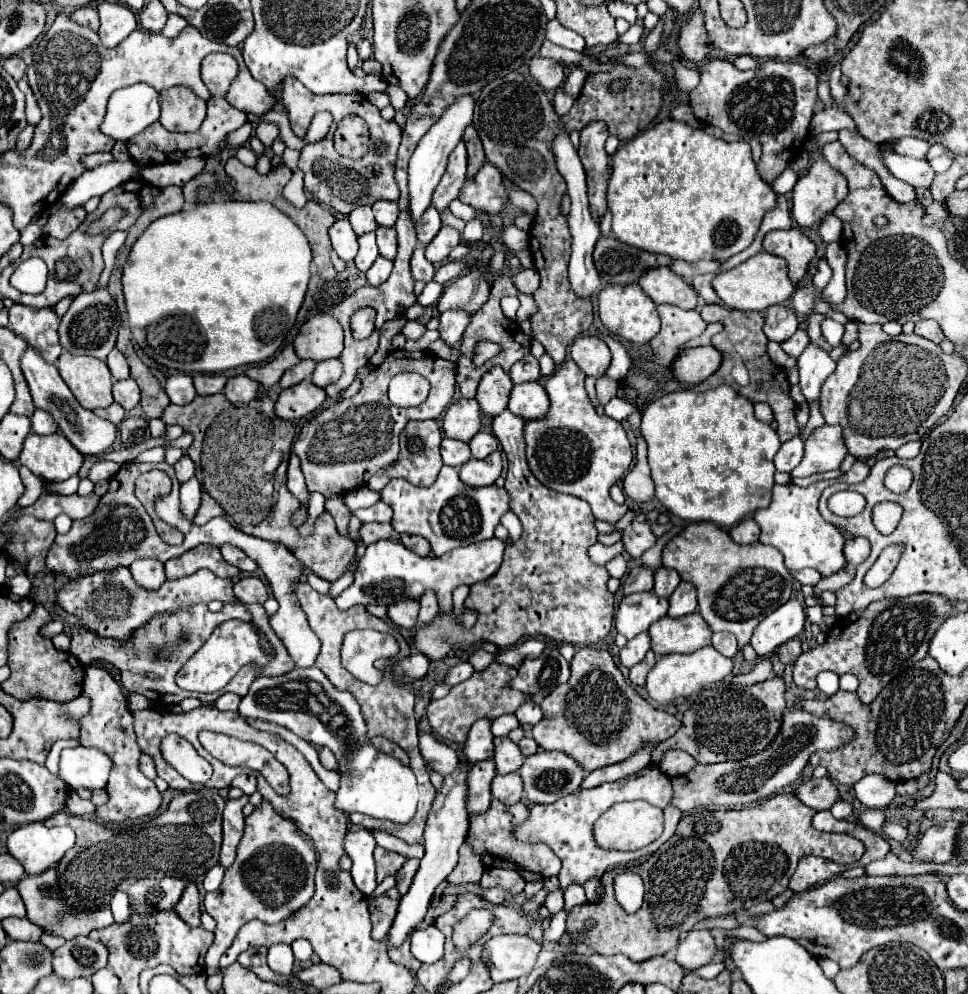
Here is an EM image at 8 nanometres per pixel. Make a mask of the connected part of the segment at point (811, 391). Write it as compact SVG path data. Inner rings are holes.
M808 345L804 349L804 353L798 357L798 369L800 369L800 389L802 395L806 397L806 403L812 405L814 401L820 399L820 389L826 381L826 377L834 371L836 363L832 361L832 357L816 347L816 345Z

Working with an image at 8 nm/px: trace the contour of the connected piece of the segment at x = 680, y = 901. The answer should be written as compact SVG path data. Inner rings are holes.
M778 793L768 797L756 805L744 809L726 809L726 811L698 811L684 817L678 823L676 833L666 841L646 863L640 865L640 877L644 879L646 895L644 905L634 913L626 913L614 894L614 879L624 867L616 867L604 875L606 897L598 903L578 905L568 913L566 933L560 937L560 945L586 943L592 951L600 955L616 955L622 953L632 961L648 961L650 957L658 957L668 953L678 945L678 935L690 931L698 921L708 917L730 915L740 909L750 909L760 901L770 901L772 897L784 893L788 889L788 881L798 865L802 855L824 855L824 859L850 865L856 863L864 855L864 845L852 835L844 833L824 833L812 827L814 809L802 805L792 793ZM586 921L594 921L590 929L586 929Z

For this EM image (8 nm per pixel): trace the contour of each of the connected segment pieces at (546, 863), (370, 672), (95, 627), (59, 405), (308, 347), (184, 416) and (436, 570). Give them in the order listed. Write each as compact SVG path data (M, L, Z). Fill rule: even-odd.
M492 799L492 805L486 813L476 813L470 817L470 831L468 831L468 839L466 843L472 845L474 853L484 857L496 857L508 863L514 863L516 867L520 867L520 871L528 871L528 873L536 873L536 879L542 881L546 877L558 875L560 871L560 861L558 857L548 849L548 847L536 847L536 845L528 845L528 843L516 843L512 839L512 829L516 823L522 823L528 815L528 807L524 803L516 803L516 805L504 805L496 799Z
M350 631L342 643L342 667L368 685L382 681L382 671L374 667L374 661L382 657L394 659L396 655L396 639L380 631Z
M122 567L122 569L112 569L112 571L98 571L86 577L78 577L74 581L70 579L58 591L56 605L66 609L66 613L78 617L84 629L90 629L92 633L98 633L102 637L126 641L136 629L146 625L146 621L150 621L158 613L176 613L178 609L186 609L198 603L210 603L214 599L220 599L224 603L238 601L232 593L232 581L220 579L212 571L202 569L188 577L168 579L166 583L162 583L160 589L148 591L148 589L142 589L134 581L128 567Z
M28 347L26 353L24 353L24 357L22 357L22 371L24 371L24 377L28 381L34 405L40 407L40 409L44 409L44 411L48 411L56 419L56 423L64 431L66 439L82 455L100 455L100 453L108 451L116 443L116 431L118 429L110 421L94 415L92 411L86 411L84 407L80 407L78 401L76 401L76 397L70 393L68 385L62 381L58 369L54 365L46 363L32 347Z
M326 313L310 317L294 339L294 349L300 359L326 361L332 357L340 357L344 341L342 325Z
M218 393L210 397L196 397L188 405L168 405L162 421L164 423L176 423L184 431L190 431L194 435L194 443L188 447L188 455L196 465L196 479L206 485L206 473L202 473L202 441L206 441L206 429L214 425L214 417L218 413L226 413L230 409L230 401Z
M492 537L490 541L480 541L474 545L452 549L442 557L418 557L402 543L394 541L380 541L366 547L364 555L358 561L354 583L340 593L334 601L340 609L350 609L354 605L368 605L368 603L382 603L390 605L400 599L420 599L422 591L434 589L438 595L440 611L452 607L452 589L458 585L472 585L492 577L500 563L506 543Z

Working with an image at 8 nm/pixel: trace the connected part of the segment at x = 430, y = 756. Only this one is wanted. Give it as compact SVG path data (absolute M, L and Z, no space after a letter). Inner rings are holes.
M418 731L418 739L420 739L420 753L424 757L424 761L434 769L438 771L440 775L448 775L456 769L458 765L458 757L454 757L454 749L444 743L444 741L438 741L438 737L434 737L432 733L426 733L426 731Z

